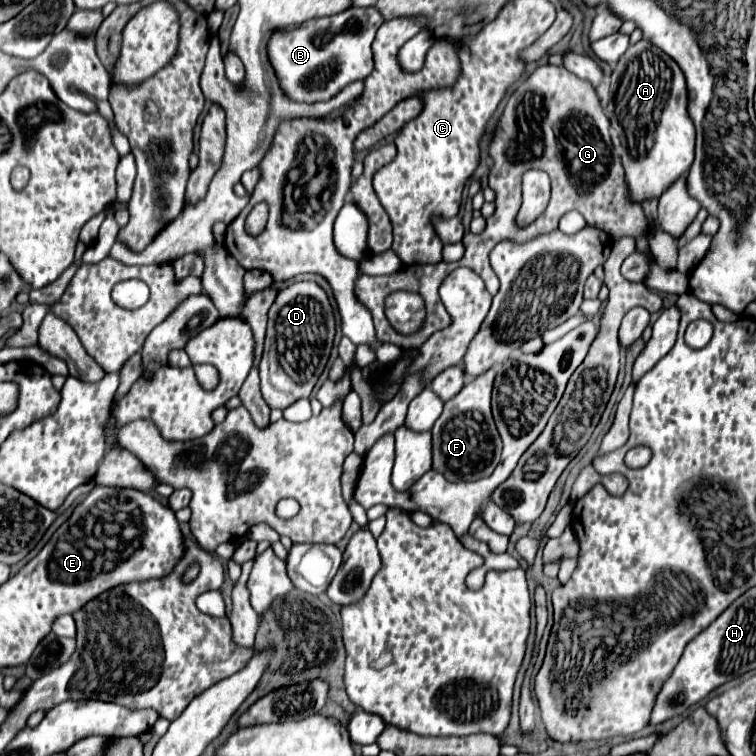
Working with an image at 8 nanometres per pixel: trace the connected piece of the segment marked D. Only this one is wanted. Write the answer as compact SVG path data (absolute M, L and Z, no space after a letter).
M299 281L299 283L291 283L289 287L277 293L277 299L269 309L269 323L267 323L267 335L265 335L265 359L261 365L261 369L267 367L267 373L269 373L267 379L269 379L271 391L267 391L267 383L263 383L263 399L271 409L283 411L297 399L311 395L331 355L333 339L335 339L335 315L333 315L331 301L321 285L317 285L315 281Z

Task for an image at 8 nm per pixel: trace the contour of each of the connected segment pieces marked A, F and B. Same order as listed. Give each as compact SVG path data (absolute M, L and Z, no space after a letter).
M649 41L631 45L611 73L611 93L605 113L619 133L623 149L627 151L621 155L621 159L625 169L625 185L629 189L629 201L643 205L645 201L659 199L691 167L695 149L695 127L687 117L687 87L679 65Z
M495 367L487 373L469 379L463 389L445 403L441 417L431 429L433 437L433 471L441 473L447 481L477 481L489 477L499 465L501 437L491 417L491 385Z
M349 7L329 19L307 21L305 25L277 31L269 41L269 59L287 95L307 103L327 101L345 85L369 77L373 71L371 43L383 21L375 7Z

